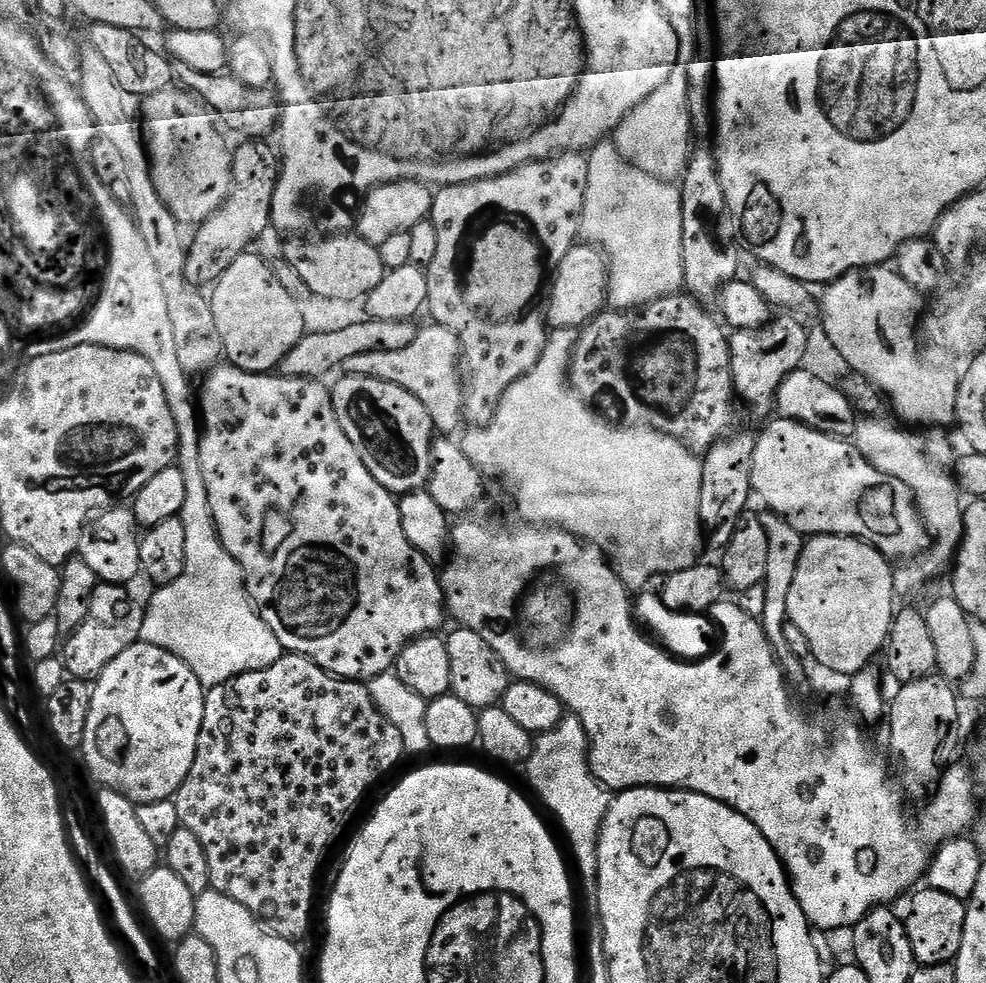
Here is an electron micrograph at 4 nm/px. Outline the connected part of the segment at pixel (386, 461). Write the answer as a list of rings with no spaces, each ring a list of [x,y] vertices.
[[[341,375],[341,380],[331,385],[334,410],[338,414],[338,422],[342,422],[342,430],[346,430],[346,438],[354,442],[354,450],[362,454],[362,462],[366,462],[366,470],[386,486],[393,494],[407,494],[427,489],[428,479],[432,473],[432,446],[437,435],[436,423],[430,418],[430,410],[410,394],[410,390],[402,390],[402,386],[394,386],[394,382],[386,382],[378,378],[365,376]]]

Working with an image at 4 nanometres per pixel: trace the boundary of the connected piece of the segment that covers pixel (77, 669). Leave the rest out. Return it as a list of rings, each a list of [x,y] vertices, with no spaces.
[[[97,583],[90,598],[90,614],[86,614],[82,626],[75,628],[62,644],[64,671],[71,679],[95,681],[122,650],[140,640],[145,605],[139,604],[127,591],[124,586]]]

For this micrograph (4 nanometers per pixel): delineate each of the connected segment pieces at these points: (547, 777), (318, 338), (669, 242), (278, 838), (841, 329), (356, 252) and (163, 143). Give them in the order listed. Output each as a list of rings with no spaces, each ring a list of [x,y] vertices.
[[[571,714],[565,715],[564,721],[558,726],[554,726],[554,730],[539,733],[535,737],[532,753],[526,762],[527,768],[528,780],[532,783],[533,790],[540,795],[541,802],[556,815],[556,820],[560,823],[560,828],[564,831],[569,846],[572,847],[576,868],[580,871],[588,893],[595,893],[598,870],[598,838],[602,830],[602,822],[606,818],[614,796],[597,780],[595,774],[592,773],[592,767],[588,764],[588,735],[584,733],[580,719]]]
[[[368,319],[366,322],[358,322],[355,326],[346,326],[342,330],[333,330],[330,334],[314,334],[308,332],[286,354],[286,358],[280,363],[278,372],[281,376],[293,376],[294,378],[306,378],[307,380],[320,380],[328,378],[332,371],[343,369],[346,358],[354,358],[357,354],[370,354],[378,350],[403,350],[414,342],[418,331],[417,325],[412,320],[399,320],[398,322],[382,322],[381,320]]]
[[[601,142],[593,146],[587,153],[588,181],[586,182],[586,206],[582,214],[580,230],[585,241],[591,242],[608,257],[608,304],[616,310],[635,310],[645,308],[650,302],[661,300],[667,296],[677,295],[685,287],[684,283],[684,255],[682,254],[682,206],[683,198],[680,197],[680,188],[675,183],[659,180],[634,166],[616,149],[615,143]]]
[[[285,654],[278,658],[278,662],[274,662],[274,666],[266,666],[262,670],[235,676],[207,689],[204,694],[204,717],[198,738],[198,750],[194,754],[194,766],[190,766],[190,774],[186,774],[174,799],[178,806],[180,827],[194,830],[194,834],[198,834],[198,842],[202,842],[206,850],[206,862],[210,862],[211,891],[226,894],[234,898],[234,902],[246,906],[250,914],[254,914],[261,924],[267,926],[277,936],[300,942],[312,924],[316,879],[320,876],[320,867],[323,866],[328,851],[335,846],[336,839],[343,834],[344,827],[351,822],[356,807],[364,800],[364,795],[400,759],[405,759],[405,756],[402,734],[398,731],[398,726],[394,726],[394,722],[390,722],[390,718],[386,718],[382,710],[378,710],[367,683],[359,680],[344,680],[341,676],[322,670],[322,666],[318,666],[308,656]]]
[[[875,264],[872,268],[855,268],[823,289],[824,300],[819,301],[818,312],[824,315],[824,332],[832,348],[849,364],[855,375],[862,376],[879,389],[881,397],[892,403],[895,419],[905,425],[921,424],[924,430],[944,430],[947,424],[956,424],[956,403],[960,376],[948,368],[927,368],[920,357],[916,341],[918,325],[926,312],[925,297],[920,295],[906,278],[896,273],[895,267]]]
[[[332,234],[327,238],[304,238],[288,248],[291,271],[301,276],[309,293],[322,298],[354,298],[364,300],[386,271],[377,245],[366,242],[359,234]]]
[[[187,90],[154,93],[142,104],[142,135],[152,165],[152,177],[162,202],[180,219],[181,225],[199,226],[224,205],[232,189],[233,149],[224,141],[225,133],[211,108]]]

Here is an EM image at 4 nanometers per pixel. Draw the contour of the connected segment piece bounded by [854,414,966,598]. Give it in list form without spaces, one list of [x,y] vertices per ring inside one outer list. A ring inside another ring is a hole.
[[[868,414],[856,421],[854,443],[856,448],[874,466],[874,470],[882,470],[882,474],[890,474],[890,478],[898,478],[898,482],[906,482],[914,494],[916,504],[920,508],[920,516],[924,519],[930,533],[927,549],[912,559],[903,561],[893,571],[894,590],[897,597],[903,598],[916,592],[927,580],[932,579],[942,568],[947,569],[953,563],[956,551],[964,537],[965,501],[962,499],[956,477],[947,467],[941,466],[928,455],[925,445],[916,436],[911,436],[909,429],[897,426],[891,419],[876,420],[875,415]]]

